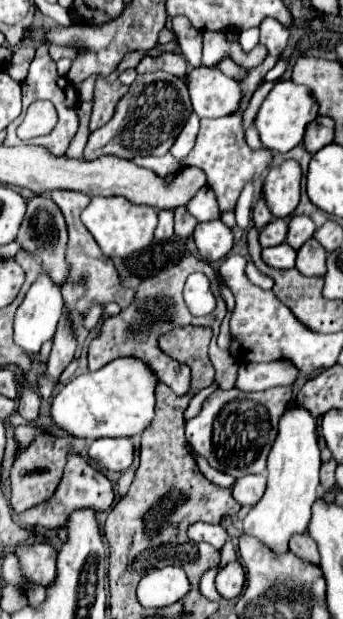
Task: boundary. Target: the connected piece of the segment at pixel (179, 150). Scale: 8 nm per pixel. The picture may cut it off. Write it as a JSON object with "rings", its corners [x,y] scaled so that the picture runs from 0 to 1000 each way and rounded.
{"rings":[[[560,181],[554,194],[548,194],[542,204],[531,207],[531,213],[525,213],[525,220],[513,223],[507,236],[496,239],[496,246],[501,246],[519,258],[536,255],[536,252],[566,239],[566,226],[571,226],[571,216],[577,216],[577,197],[583,197],[583,191],[566,187],[566,181]]]}

